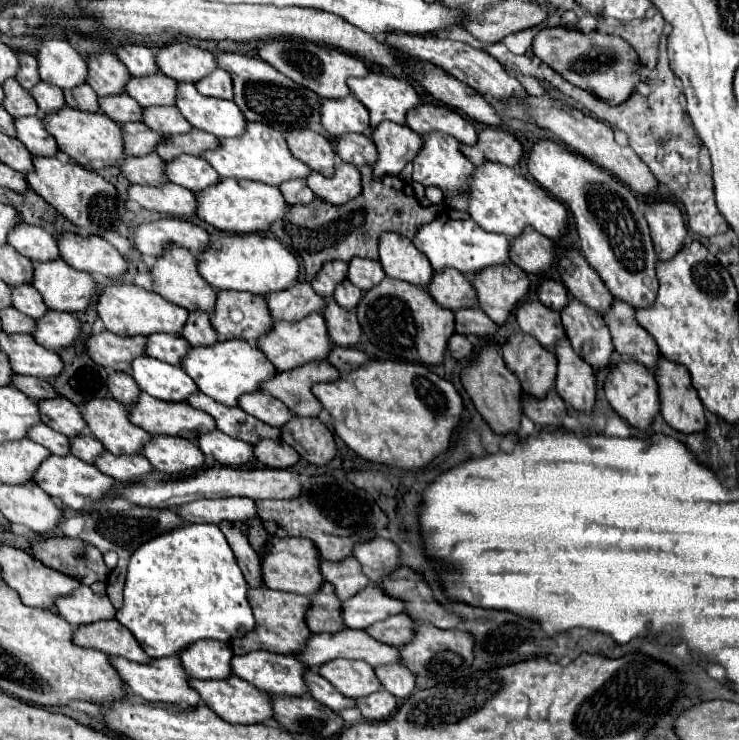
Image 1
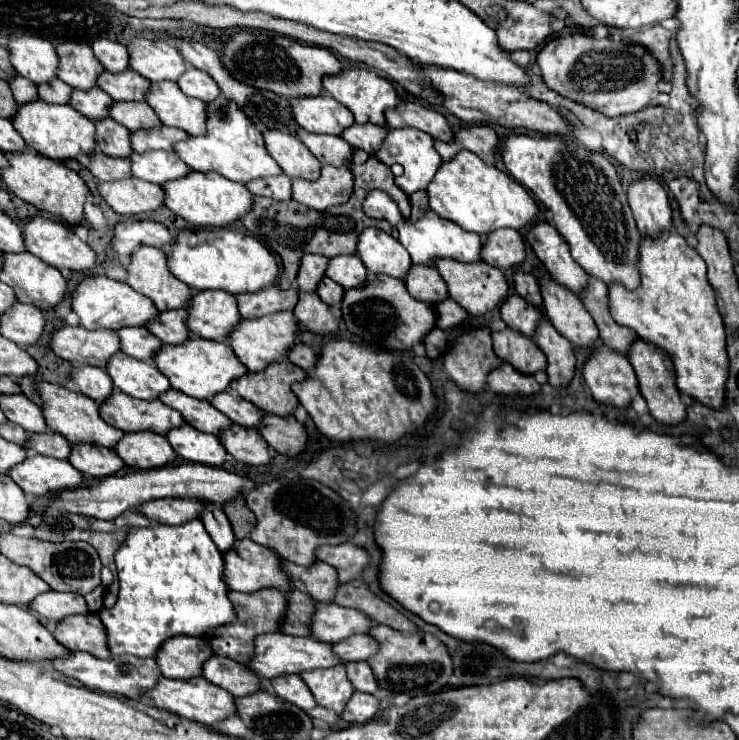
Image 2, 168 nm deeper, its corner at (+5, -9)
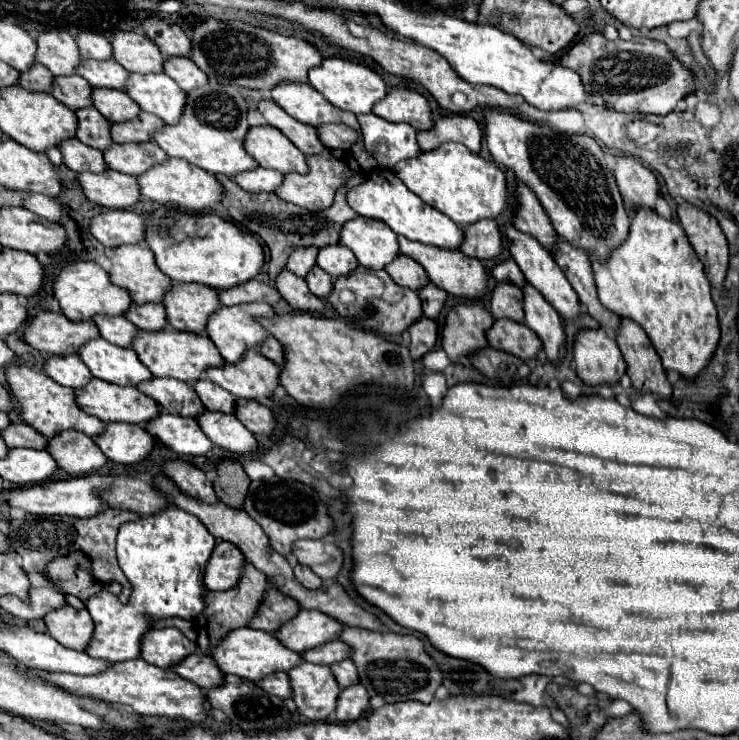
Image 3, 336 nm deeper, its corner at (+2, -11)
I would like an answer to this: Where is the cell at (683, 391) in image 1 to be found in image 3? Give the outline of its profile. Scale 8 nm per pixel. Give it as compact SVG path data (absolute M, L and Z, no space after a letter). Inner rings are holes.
M623 318L621 332L617 332L617 344L627 362L627 374L639 392L657 394L669 400L673 388L663 370L661 358L651 344L649 336L639 328L639 324Z

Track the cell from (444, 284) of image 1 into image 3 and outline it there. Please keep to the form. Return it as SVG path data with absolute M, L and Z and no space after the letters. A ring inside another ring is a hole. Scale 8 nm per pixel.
M401 254L397 260L393 260L393 264L389 264L389 268L385 268L385 270L399 286L405 286L411 290L421 290L423 286L427 286L431 282L425 268L405 254Z

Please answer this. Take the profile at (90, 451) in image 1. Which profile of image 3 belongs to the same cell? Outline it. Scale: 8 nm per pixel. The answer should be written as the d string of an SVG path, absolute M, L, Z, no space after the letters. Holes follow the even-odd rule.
M11 424L5 432L1 432L1 436L9 444L9 448L45 450L49 444L49 440L41 436L37 430L33 430L29 424Z

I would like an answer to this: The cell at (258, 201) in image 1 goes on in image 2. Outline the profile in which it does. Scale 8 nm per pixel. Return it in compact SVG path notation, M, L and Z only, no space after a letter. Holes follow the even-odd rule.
M190 172L182 180L176 178L174 182L162 184L162 190L166 192L166 206L186 222L200 228L234 226L252 208L252 194L244 184L226 180L214 172Z

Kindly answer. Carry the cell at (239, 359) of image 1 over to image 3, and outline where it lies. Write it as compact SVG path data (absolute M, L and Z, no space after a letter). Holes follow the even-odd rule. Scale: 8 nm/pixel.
M161 330L161 332L139 332L133 350L141 356L141 362L157 376L157 378L175 378L187 384L195 384L207 376L209 368L219 368L225 364L225 358L217 352L213 340L207 334L193 332L177 332L177 330Z

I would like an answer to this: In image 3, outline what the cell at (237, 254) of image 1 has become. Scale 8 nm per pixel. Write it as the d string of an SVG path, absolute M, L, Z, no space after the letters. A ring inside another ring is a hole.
M159 206L147 220L147 244L161 272L171 280L205 284L215 290L227 290L253 280L265 264L265 252L257 238L215 214L189 216L177 212L177 208Z

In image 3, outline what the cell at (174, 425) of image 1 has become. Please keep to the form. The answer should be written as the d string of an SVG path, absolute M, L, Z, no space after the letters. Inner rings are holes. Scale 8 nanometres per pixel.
M93 378L83 390L75 390L79 406L95 418L127 424L147 424L161 414L157 402L139 392L137 388L117 388L117 384L105 384Z

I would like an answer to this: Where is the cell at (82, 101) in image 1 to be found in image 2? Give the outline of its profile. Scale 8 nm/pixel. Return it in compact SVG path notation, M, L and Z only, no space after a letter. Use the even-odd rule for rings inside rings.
M54 78L54 82L46 82L38 86L38 98L52 104L68 104L70 92L72 88L66 86L66 82L62 82L60 78Z

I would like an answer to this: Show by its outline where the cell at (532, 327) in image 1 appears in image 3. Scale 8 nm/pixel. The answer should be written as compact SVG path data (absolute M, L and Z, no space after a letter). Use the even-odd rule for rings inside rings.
M497 284L491 292L491 308L497 318L509 318L515 322L525 320L523 292L513 284Z

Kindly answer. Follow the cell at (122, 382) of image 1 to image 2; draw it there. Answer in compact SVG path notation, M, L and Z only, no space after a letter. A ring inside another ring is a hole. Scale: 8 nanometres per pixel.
M74 366L70 370L70 380L78 386L84 396L90 396L96 402L102 402L114 392L110 376L96 366Z

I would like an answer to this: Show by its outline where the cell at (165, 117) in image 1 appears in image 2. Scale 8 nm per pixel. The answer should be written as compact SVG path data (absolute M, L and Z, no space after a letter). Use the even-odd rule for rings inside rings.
M114 102L110 108L110 118L132 132L140 128L160 126L156 112L146 102Z

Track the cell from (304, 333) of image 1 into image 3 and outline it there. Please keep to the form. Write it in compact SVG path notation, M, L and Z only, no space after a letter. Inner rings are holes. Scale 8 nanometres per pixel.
M253 302L253 304L239 304L239 306L223 306L219 308L219 312L215 312L209 322L207 322L207 334L209 338L217 344L221 356L225 356L227 362L235 364L239 360L243 360L245 352L249 348L257 348L261 346L267 338L269 338L269 332L265 332L265 328L255 320L255 318L273 318L275 316L275 310L269 306L269 304L259 304L259 302Z

